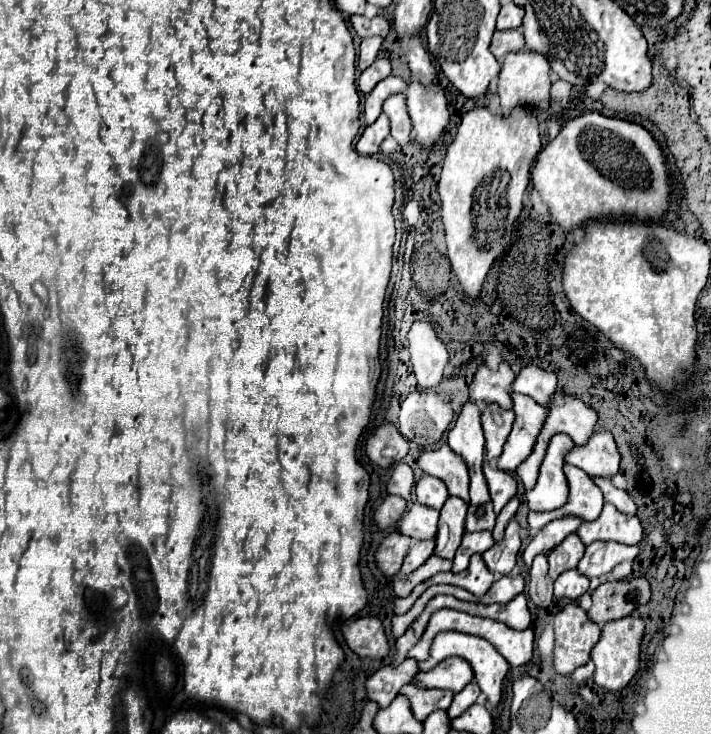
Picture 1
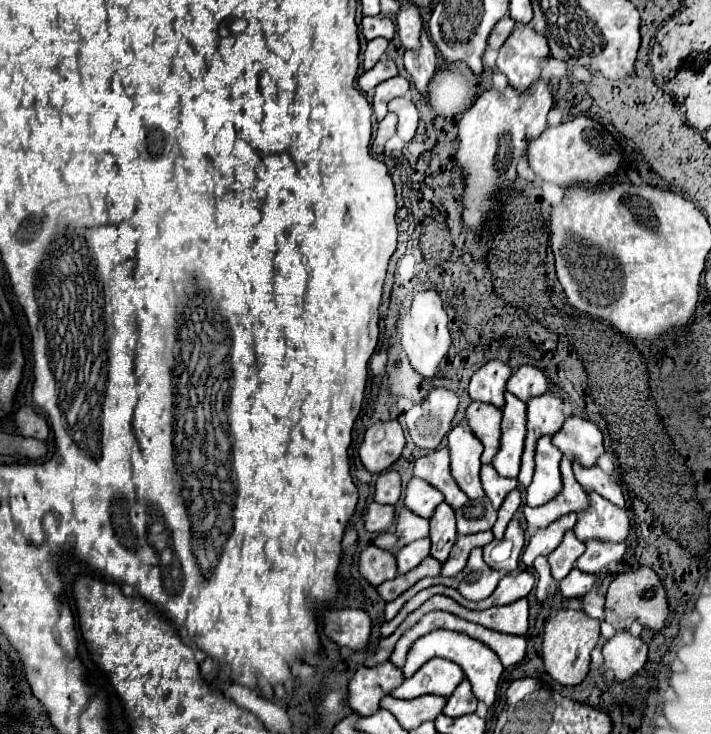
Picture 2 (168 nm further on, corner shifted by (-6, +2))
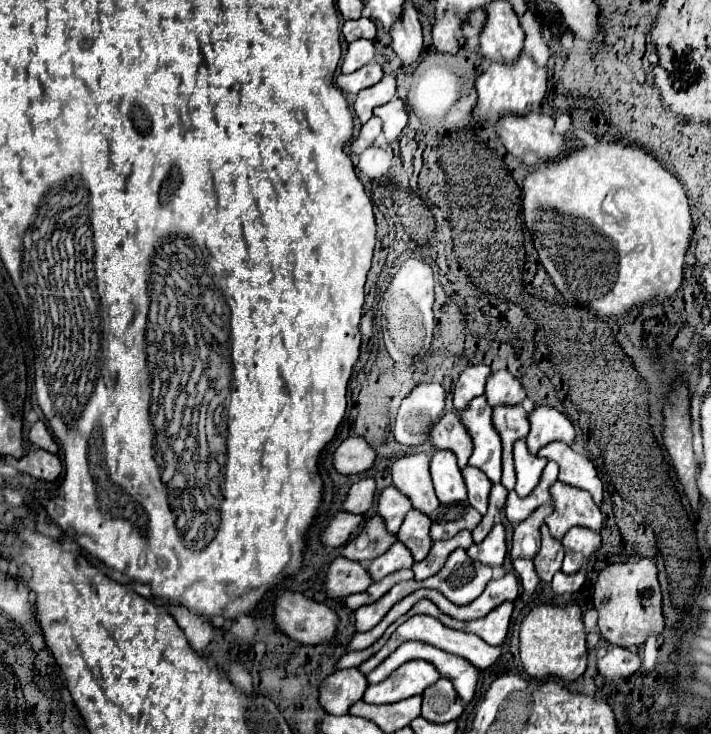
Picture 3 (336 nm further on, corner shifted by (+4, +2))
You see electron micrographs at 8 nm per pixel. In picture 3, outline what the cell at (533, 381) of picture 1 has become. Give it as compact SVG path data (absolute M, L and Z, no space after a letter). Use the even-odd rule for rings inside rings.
M495 371L485 383L485 399L491 407L519 405L525 399L525 389L509 371Z

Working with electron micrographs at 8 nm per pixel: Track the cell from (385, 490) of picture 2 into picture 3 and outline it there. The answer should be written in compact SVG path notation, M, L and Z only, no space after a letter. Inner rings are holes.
M367 477L367 479L361 479L349 487L347 499L341 509L347 513L361 513L363 515L365 511L371 509L373 499L375 499L375 481Z

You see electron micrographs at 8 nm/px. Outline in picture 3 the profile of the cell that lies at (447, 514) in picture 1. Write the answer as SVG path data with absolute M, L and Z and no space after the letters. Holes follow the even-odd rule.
M411 509L403 519L403 525L397 533L397 539L405 547L409 547L415 561L425 559L425 555L429 553L431 543L433 543L429 537L429 517Z

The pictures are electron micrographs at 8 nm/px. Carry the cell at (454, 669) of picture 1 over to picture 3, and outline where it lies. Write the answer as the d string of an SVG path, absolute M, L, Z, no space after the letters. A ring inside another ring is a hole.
M425 661L405 663L397 671L393 671L389 679L381 681L379 685L369 685L363 695L363 701L373 705L397 703L401 699L421 695L437 679L439 679L439 673L429 663Z

